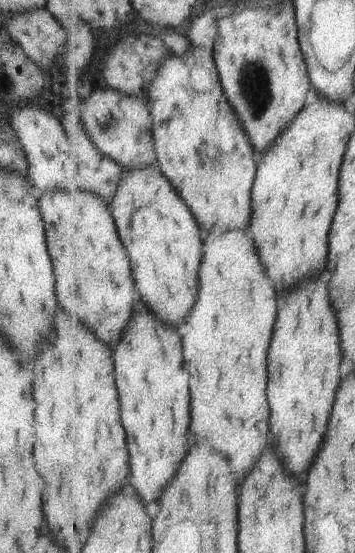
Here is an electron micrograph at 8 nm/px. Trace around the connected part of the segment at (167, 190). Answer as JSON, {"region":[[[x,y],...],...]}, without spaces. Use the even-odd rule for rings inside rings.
{"region":[[[152,166],[142,170],[124,169],[118,187],[119,191],[113,203],[113,217],[119,225],[119,235],[123,237],[123,243],[131,253],[131,265],[135,269],[135,281],[139,285],[143,301],[161,321],[167,321],[167,325],[177,327],[187,321],[197,301],[197,291],[199,291],[197,271],[203,257],[201,231],[195,223],[193,213],[185,205],[180,193],[177,193],[176,187],[158,167]]]}

